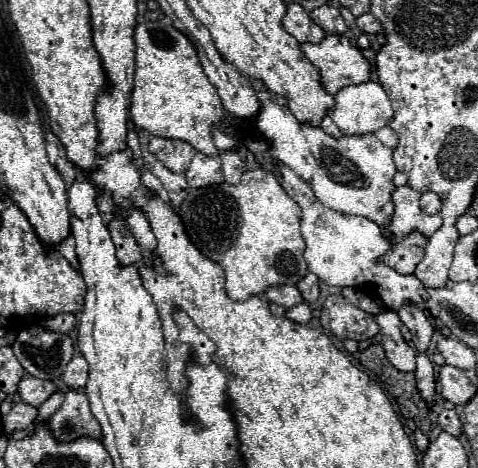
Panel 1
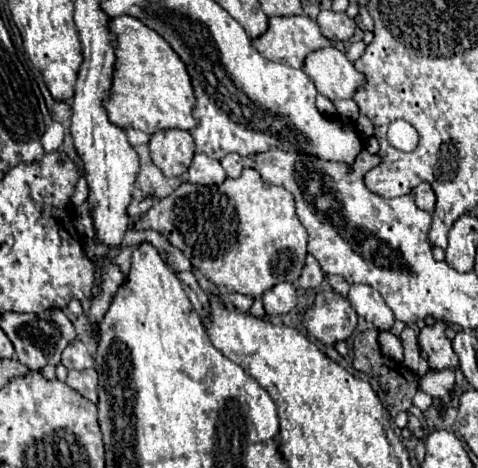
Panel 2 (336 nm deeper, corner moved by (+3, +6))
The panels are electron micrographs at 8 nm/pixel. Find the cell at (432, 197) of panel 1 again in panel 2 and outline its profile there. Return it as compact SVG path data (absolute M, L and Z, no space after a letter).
M428 182L418 184L418 186L412 190L412 194L414 194L414 202L416 202L416 206L418 206L420 210L426 210L426 212L432 212L432 210L434 210L434 206L436 206L436 196L434 196L434 190L432 190L432 186L430 186Z

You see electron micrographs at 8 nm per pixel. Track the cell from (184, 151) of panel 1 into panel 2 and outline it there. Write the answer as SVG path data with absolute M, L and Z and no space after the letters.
M160 130L152 134L150 142L150 158L162 170L164 176L176 178L182 176L194 156L194 140L188 130Z

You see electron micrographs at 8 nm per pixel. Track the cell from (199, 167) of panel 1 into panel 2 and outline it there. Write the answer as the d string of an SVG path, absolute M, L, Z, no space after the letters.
M196 154L188 168L188 182L192 184L222 184L226 180L226 172L218 160L212 160L204 154Z

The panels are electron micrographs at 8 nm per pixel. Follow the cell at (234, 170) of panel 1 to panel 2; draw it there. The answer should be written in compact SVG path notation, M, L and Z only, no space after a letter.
M228 154L228 156L224 156L220 160L220 164L226 170L228 178L238 178L240 172L242 172L242 158L240 158L240 154Z

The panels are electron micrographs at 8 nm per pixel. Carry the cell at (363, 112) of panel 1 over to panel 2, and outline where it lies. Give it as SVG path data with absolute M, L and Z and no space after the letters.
M334 46L310 52L302 70L312 78L316 90L330 100L350 98L364 82L364 76Z

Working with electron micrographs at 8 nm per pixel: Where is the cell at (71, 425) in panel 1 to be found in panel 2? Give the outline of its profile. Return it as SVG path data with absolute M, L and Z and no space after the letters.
M94 368L88 370L70 370L66 384L80 392L90 402L98 402L98 374Z

